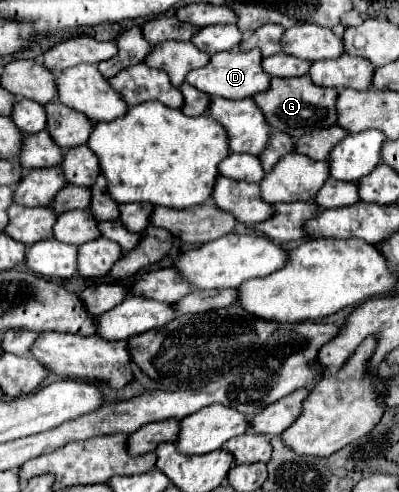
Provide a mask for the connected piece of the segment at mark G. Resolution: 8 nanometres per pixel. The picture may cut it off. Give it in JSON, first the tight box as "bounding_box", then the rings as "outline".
{"bounding_box":[252,76,336,138],"outline":[[[308,76],[302,78],[272,78],[270,88],[266,92],[254,94],[252,100],[260,106],[264,112],[264,118],[270,128],[276,128],[278,132],[290,134],[290,138],[300,138],[302,134],[308,134],[312,130],[334,126],[336,122],[336,90],[334,88],[320,88],[310,82]]]}

